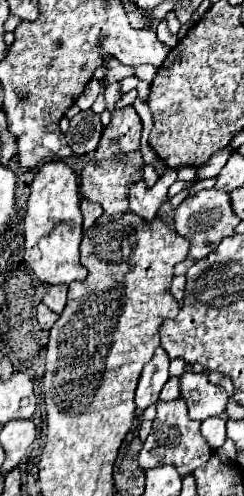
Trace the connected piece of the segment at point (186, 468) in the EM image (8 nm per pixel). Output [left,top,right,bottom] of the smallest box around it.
[138,399,212,477]

